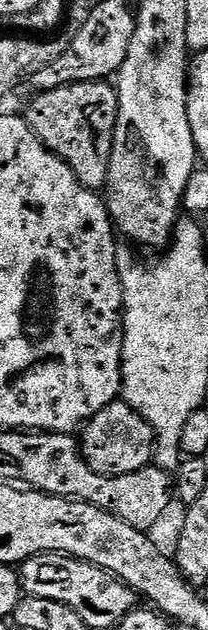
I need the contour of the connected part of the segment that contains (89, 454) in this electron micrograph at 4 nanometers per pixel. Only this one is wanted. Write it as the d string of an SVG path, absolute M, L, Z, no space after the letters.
M123 400L107 404L107 408L85 423L79 434L79 445L85 463L99 476L127 476L127 472L139 472L139 468L150 465L155 458L151 424Z

